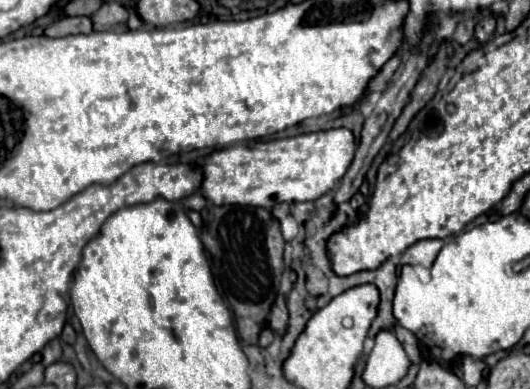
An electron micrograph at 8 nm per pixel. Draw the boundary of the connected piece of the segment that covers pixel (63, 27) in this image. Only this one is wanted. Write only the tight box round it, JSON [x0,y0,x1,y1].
[45,17,91,37]

